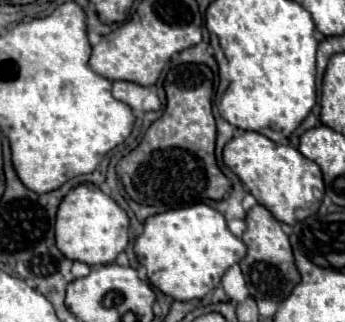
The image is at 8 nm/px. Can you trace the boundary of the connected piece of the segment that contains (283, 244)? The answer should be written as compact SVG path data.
M256 204L246 212L246 230L242 234L242 242L246 244L248 252L240 260L240 268L250 296L256 300L266 298L272 302L282 302L300 282L300 272L296 270L288 236L282 232L280 222L262 204Z

